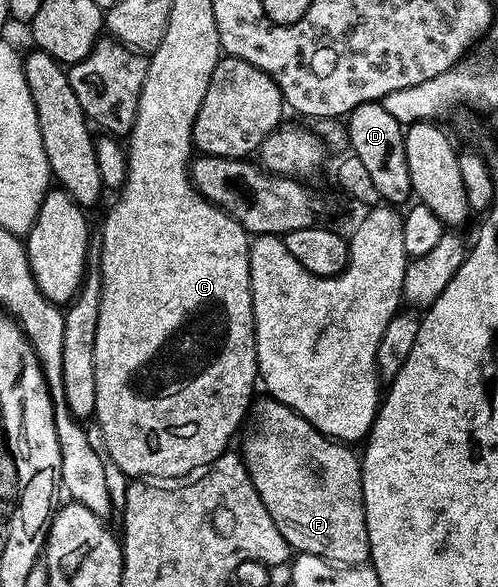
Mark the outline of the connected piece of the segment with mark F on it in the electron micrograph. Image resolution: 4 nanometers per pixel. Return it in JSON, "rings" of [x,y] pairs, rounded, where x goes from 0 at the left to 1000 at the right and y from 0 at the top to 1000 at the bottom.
{"rings":[[[540,673],[520,675],[506,690],[506,717],[510,710],[510,726],[502,731],[502,739],[494,744],[494,765],[490,763],[490,784],[494,799],[502,804],[502,814],[510,825],[510,833],[522,843],[530,864],[538,864],[538,877],[554,891],[554,898],[570,911],[570,918],[582,927],[584,937],[598,942],[616,942],[647,949],[653,956],[667,956],[673,963],[689,966],[717,966],[733,963],[743,952],[743,927],[739,925],[739,898],[735,896],[735,859],[727,848],[727,796],[721,773],[709,772],[701,756],[653,744],[643,733],[627,727],[594,700],[586,700],[576,690],[564,690],[560,683],[550,681]]]}

